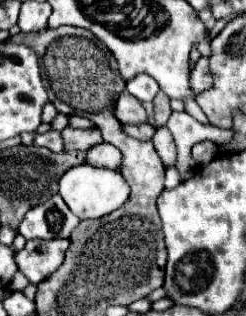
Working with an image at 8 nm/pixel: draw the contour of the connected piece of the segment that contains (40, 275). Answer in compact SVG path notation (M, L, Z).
M68 238L28 240L24 250L16 252L16 264L32 284L40 284L62 264L68 246Z

